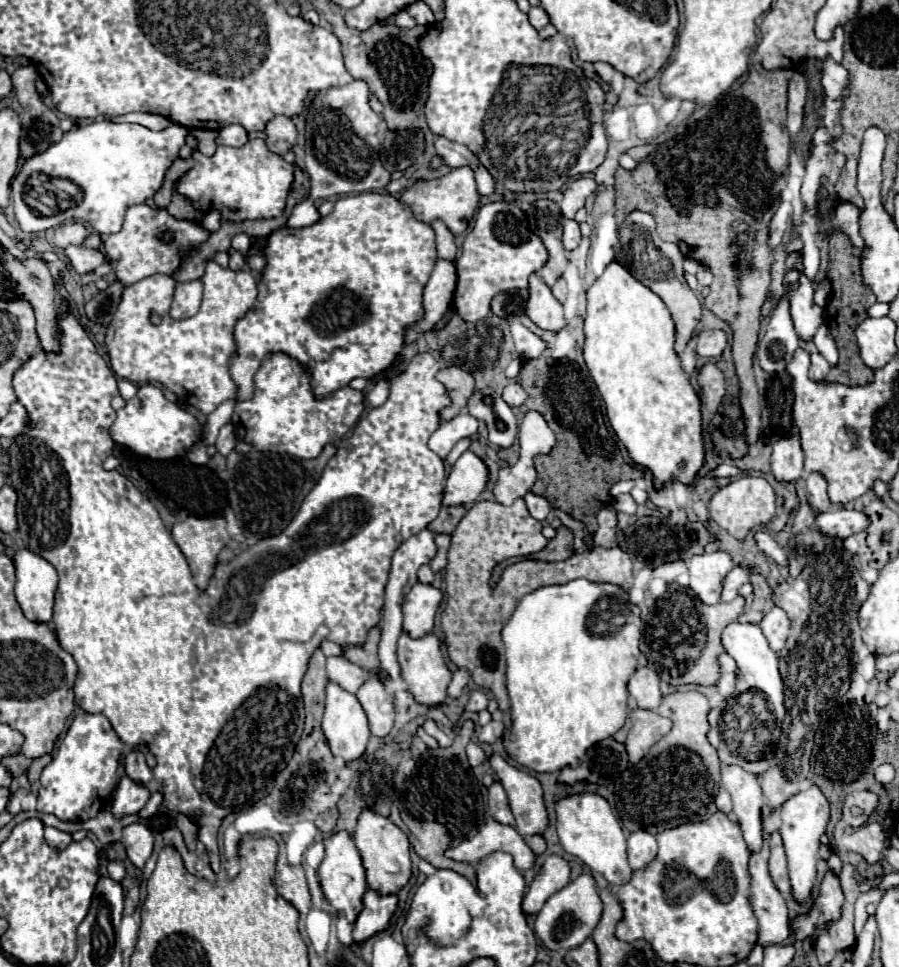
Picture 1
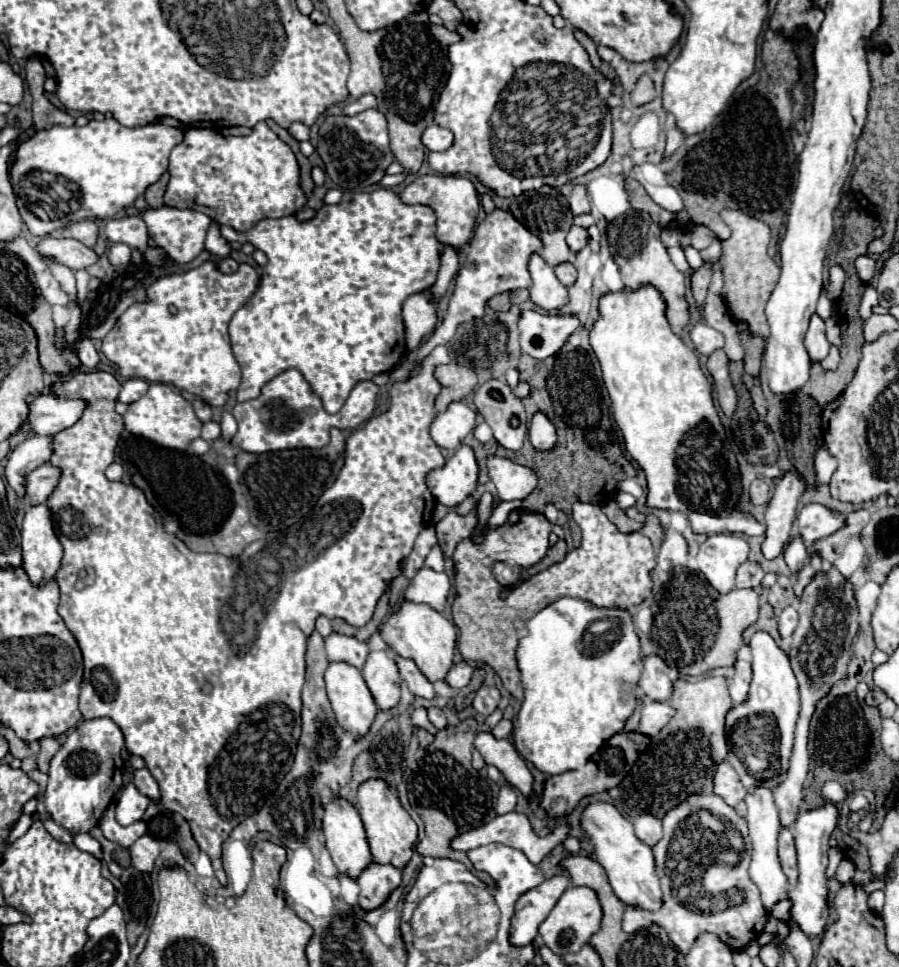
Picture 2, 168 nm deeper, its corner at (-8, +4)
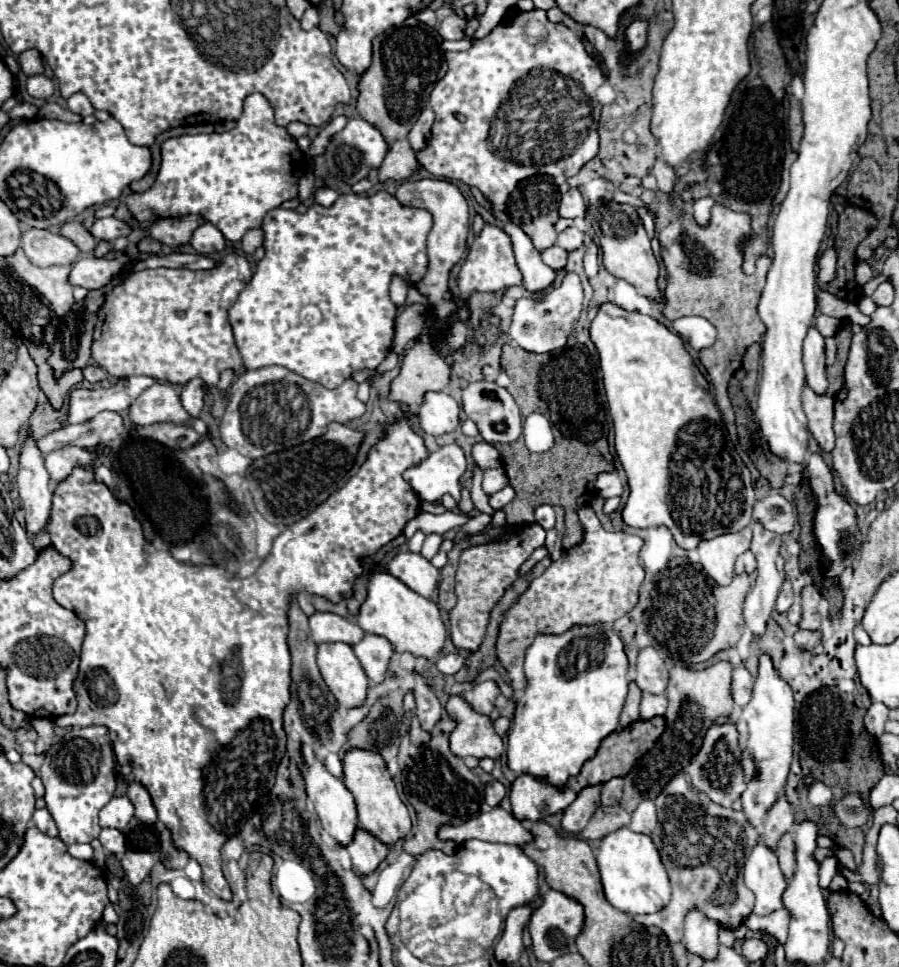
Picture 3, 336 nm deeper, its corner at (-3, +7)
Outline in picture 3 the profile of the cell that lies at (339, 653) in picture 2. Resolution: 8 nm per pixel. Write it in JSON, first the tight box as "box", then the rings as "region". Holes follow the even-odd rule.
{"box":[309,610,365,646],"region":[[[317,610],[309,616],[309,628],[317,644],[329,640],[329,642],[345,642],[353,646],[365,634],[355,620],[343,618],[333,612],[317,612]]]}

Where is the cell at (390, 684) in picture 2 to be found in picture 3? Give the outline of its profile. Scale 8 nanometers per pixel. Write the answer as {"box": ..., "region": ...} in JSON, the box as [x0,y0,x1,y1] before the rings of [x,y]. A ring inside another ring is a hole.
{"box":[353,634,393,684],"region":[[[365,634],[355,646],[353,646],[369,682],[379,684],[385,678],[389,658],[393,656],[393,646],[387,638],[377,634]]]}

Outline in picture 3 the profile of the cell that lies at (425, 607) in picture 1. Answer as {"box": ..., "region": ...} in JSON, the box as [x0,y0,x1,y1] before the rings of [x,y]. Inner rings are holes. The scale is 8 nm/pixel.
{"box":[385,552,439,598],"region":[[[399,552],[393,560],[385,566],[389,574],[405,582],[417,594],[429,598],[439,582],[439,570],[425,560],[421,554],[415,552]]]}

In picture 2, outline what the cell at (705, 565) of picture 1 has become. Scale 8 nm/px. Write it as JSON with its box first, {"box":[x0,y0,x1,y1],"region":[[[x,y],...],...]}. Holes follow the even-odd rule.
{"box":[696,535,748,593],"region":[[[734,535],[708,537],[696,555],[700,571],[718,593],[730,593],[734,589],[736,569],[746,559],[748,543]]]}

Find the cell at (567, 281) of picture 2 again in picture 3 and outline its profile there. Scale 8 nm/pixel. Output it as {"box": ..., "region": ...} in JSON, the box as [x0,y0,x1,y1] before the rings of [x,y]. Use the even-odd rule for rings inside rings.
{"box":[541,246,567,270],"region":[[[549,246],[549,248],[545,248],[545,250],[541,252],[541,256],[543,256],[543,262],[545,262],[547,266],[551,266],[553,270],[563,270],[565,264],[567,264],[567,252],[565,252],[563,248],[559,248],[559,246]]]}

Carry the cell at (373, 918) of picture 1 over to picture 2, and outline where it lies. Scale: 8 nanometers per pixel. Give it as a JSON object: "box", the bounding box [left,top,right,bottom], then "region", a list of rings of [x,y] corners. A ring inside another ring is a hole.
{"box":[358,863,402,911],"region":[[[370,863],[370,867],[358,877],[360,885],[360,909],[372,911],[376,907],[382,907],[390,893],[400,887],[402,873],[396,867],[390,865],[378,865]]]}

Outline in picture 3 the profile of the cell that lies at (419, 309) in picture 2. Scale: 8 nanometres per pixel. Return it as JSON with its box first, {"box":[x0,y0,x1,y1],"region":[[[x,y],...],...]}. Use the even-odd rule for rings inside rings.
{"box":[391,276,407,306],"region":[[[393,276],[391,280],[391,300],[401,306],[405,304],[405,298],[407,298],[407,288],[401,286],[401,276]]]}

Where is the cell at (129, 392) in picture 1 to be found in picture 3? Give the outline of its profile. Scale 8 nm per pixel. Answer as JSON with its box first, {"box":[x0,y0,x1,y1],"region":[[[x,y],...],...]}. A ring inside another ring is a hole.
{"box":[67,376,157,424],"region":[[[133,376],[123,378],[117,384],[109,388],[95,388],[95,390],[73,390],[71,402],[69,402],[69,420],[67,424],[79,424],[93,416],[97,416],[103,410],[111,412],[123,412],[127,410],[133,400],[153,386],[157,380],[151,376]]]}

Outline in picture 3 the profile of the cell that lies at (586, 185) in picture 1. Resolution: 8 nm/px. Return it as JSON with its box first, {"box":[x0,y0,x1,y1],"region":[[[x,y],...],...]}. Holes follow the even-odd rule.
{"box":[559,188,587,218],"region":[[[569,188],[563,198],[561,198],[561,204],[559,204],[559,216],[561,218],[583,218],[587,212],[587,206],[579,194],[577,188]]]}

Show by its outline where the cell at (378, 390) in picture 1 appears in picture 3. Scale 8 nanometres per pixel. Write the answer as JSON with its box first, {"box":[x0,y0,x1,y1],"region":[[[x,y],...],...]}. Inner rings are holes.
{"box":[457,224,523,298],"region":[[[491,224],[483,226],[481,236],[469,248],[469,254],[467,254],[465,264],[461,266],[457,284],[459,284],[459,292],[465,294],[467,298],[473,292],[497,292],[497,290],[505,290],[505,288],[523,284],[521,282],[521,272],[515,264],[511,240],[499,226],[491,226]]]}

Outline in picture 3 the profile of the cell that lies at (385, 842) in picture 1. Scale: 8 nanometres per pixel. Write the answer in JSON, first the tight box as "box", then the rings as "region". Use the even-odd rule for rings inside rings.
{"box":[343,748,411,844],"region":[[[349,748],[343,754],[343,782],[355,796],[359,824],[365,824],[373,836],[377,836],[383,844],[393,844],[403,838],[411,830],[411,820],[407,806],[401,802],[395,782],[387,772],[385,760],[381,754],[365,750],[365,748]]]}

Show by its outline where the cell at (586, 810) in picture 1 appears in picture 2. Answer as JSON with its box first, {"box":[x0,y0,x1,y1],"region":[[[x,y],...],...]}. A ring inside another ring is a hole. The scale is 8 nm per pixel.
{"box":[580,801,662,911],"region":[[[606,801],[588,803],[580,815],[580,829],[586,833],[588,841],[594,847],[596,861],[606,869],[610,885],[622,903],[632,903],[642,909],[656,911],[662,903],[658,875],[654,871],[652,849],[646,847],[636,835],[634,825],[622,817],[622,813]]]}

